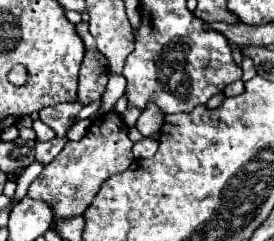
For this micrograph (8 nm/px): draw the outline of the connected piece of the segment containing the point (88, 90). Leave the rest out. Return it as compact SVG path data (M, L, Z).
M78 23L76 25L76 33L80 35L80 39L86 45L86 53L80 65L80 75L78 75L78 93L76 93L76 103L80 105L90 105L92 101L100 99L100 95L106 89L108 83L108 65L106 59L100 55L100 51L96 49L90 31L88 31L88 23Z

